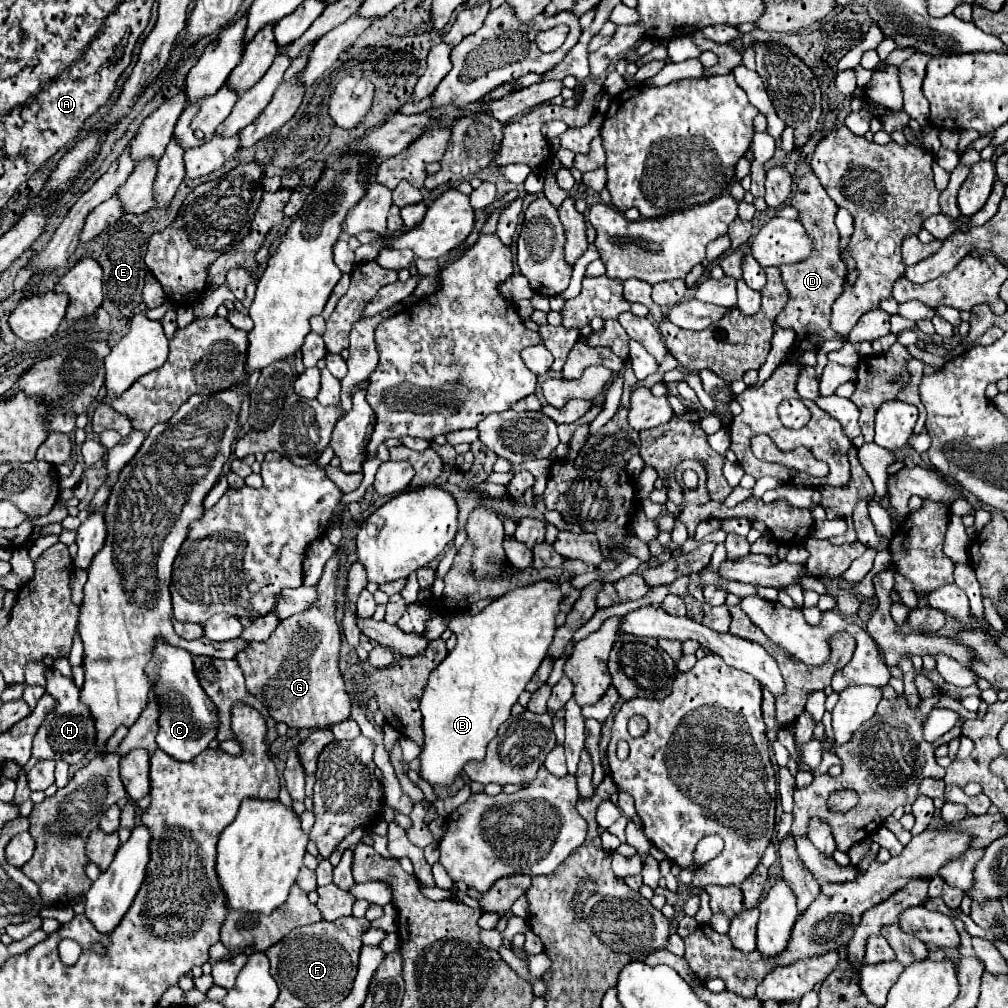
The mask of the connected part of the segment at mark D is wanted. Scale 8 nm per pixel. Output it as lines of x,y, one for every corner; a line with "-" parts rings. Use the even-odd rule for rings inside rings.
807,172
797,182
797,192
791,198
791,206
799,212
799,222
809,232
809,238
813,240
813,252
797,262
797,264
783,264
781,276
789,290
787,306
781,310
777,324
783,328
793,328
797,334
795,340
795,354
801,354
803,350
817,350
825,340
845,340
845,336
837,336
831,330
829,316
831,316
831,304
841,296
843,284
847,278
847,268
843,260
839,258
839,232
835,226
835,214
837,204
829,198
821,182
813,172

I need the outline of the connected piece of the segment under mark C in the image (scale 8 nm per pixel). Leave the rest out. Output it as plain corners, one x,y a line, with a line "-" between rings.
157,640
153,646
153,660
149,660
145,672
149,680
153,680
153,694
161,708
157,730
159,748
177,760
193,760
209,746
219,728
217,706
209,700
195,676
193,656
187,650
165,644
165,640

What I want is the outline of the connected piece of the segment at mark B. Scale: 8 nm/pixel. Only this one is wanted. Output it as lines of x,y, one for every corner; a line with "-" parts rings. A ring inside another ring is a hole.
539,580
531,586
515,588
495,598
479,614
459,614
447,620
447,628
457,636
457,646
449,656
431,672
421,698
423,712
423,732
425,748
419,754
421,772
419,776
431,786
443,784
449,786
459,772
463,772
465,762
485,758
489,740
497,734
499,726
509,718
511,706
517,702
519,694
525,690
527,682
537,672
539,664
547,656
547,650
553,642
557,630
555,616
559,614
559,604
563,600
557,580

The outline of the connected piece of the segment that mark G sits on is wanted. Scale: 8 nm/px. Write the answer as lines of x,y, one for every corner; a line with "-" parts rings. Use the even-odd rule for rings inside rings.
339,552
325,564
317,582
317,604
309,612
295,614
275,628
265,642
251,642
245,652
237,652
237,664
243,670
249,694
253,694
269,710
275,722
285,722
289,728
327,728
339,724
351,714
351,698
339,672
341,632
335,620
337,610
337,572

